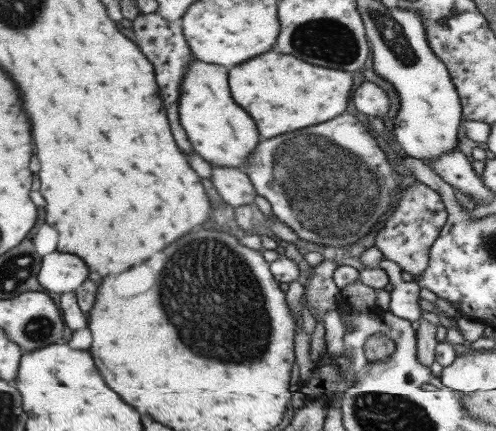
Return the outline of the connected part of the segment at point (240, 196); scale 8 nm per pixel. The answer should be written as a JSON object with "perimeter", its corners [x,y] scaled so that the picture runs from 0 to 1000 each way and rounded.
{"perimeter":[[[425,385],[423,415],[444,455],[472,485],[496,473],[512,473],[516,439],[492,394],[480,390],[444,390]]]}

